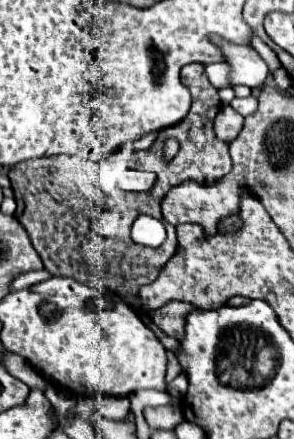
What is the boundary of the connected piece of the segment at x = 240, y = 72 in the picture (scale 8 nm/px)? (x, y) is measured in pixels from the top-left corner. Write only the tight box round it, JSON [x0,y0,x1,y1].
[210,35,268,89]

